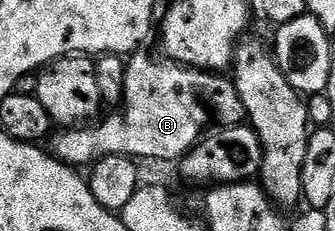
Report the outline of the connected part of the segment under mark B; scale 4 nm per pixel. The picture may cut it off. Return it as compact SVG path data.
M130 55L125 66L121 116L113 116L102 124L73 126L62 131L65 133L58 138L55 149L58 160L70 166L89 166L105 156L177 162L201 139L209 116L214 116L221 126L240 125L246 119L237 85L228 75L182 66L168 58L156 60L141 55Z

